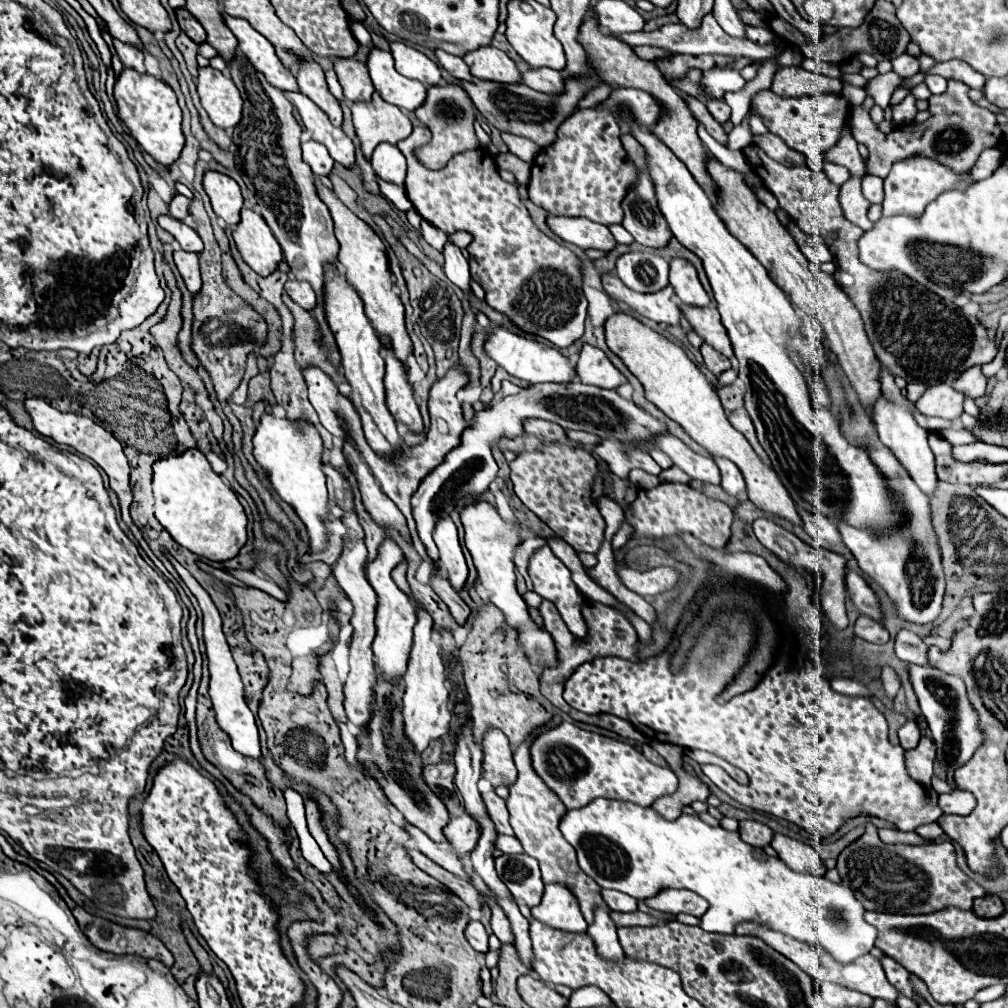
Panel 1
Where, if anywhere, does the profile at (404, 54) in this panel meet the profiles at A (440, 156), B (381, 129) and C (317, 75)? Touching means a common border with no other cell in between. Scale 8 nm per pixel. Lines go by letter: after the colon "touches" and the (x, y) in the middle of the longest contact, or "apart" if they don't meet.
A: touches (435, 84)
B: apart
C: apart

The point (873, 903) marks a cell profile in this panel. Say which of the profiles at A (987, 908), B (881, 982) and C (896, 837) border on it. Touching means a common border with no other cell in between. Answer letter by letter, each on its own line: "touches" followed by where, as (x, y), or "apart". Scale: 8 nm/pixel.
A: touches (975, 898)
B: apart
C: touches (901, 843)

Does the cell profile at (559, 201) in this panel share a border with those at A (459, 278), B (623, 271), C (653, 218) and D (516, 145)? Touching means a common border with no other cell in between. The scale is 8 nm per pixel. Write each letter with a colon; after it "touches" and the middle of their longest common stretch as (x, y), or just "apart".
A: apart
B: apart
C: touches (635, 178)
D: touches (536, 155)

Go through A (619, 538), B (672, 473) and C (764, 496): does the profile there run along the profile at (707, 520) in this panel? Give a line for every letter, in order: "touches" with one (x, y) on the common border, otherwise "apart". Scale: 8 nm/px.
A: touches (631, 525)
B: touches (673, 482)
C: apart

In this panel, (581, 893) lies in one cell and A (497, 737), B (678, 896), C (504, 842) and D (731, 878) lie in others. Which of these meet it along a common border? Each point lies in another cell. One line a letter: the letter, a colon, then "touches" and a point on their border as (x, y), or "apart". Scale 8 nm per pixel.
A: touches (515, 767)
B: apart
C: touches (519, 841)
D: touches (576, 853)

